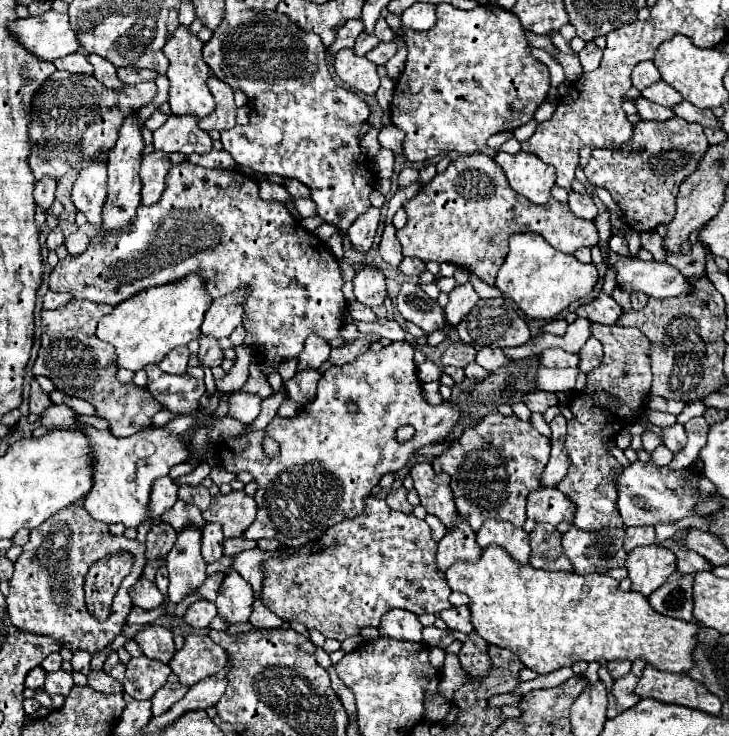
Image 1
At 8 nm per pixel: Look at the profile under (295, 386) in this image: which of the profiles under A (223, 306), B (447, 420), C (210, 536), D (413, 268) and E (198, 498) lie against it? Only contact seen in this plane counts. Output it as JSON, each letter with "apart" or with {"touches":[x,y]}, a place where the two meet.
{"A":"apart","B":{"touches":[315,392]},"C":"apart","D":"apart","E":"apart"}

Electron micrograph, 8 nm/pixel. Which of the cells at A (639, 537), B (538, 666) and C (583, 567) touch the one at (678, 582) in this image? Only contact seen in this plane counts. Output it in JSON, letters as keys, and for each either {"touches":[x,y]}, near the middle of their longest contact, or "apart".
{"A":"apart","B":{"touches":[666,615]},"C":"apart"}

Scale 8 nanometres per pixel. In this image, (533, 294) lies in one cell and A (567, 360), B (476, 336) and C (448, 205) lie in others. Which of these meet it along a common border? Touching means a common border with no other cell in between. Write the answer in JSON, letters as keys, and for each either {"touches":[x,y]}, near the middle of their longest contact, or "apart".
{"A":"apart","B":{"touches":[513,301]},"C":{"touches":[524,233]}}

